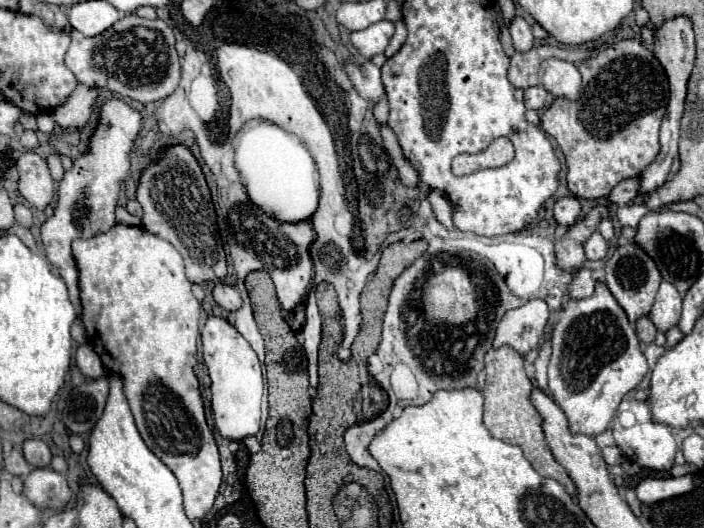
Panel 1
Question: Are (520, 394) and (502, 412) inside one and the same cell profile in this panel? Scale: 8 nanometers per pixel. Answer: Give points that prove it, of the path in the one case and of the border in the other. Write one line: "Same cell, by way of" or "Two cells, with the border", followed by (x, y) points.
Same cell, by way of (505, 397)

